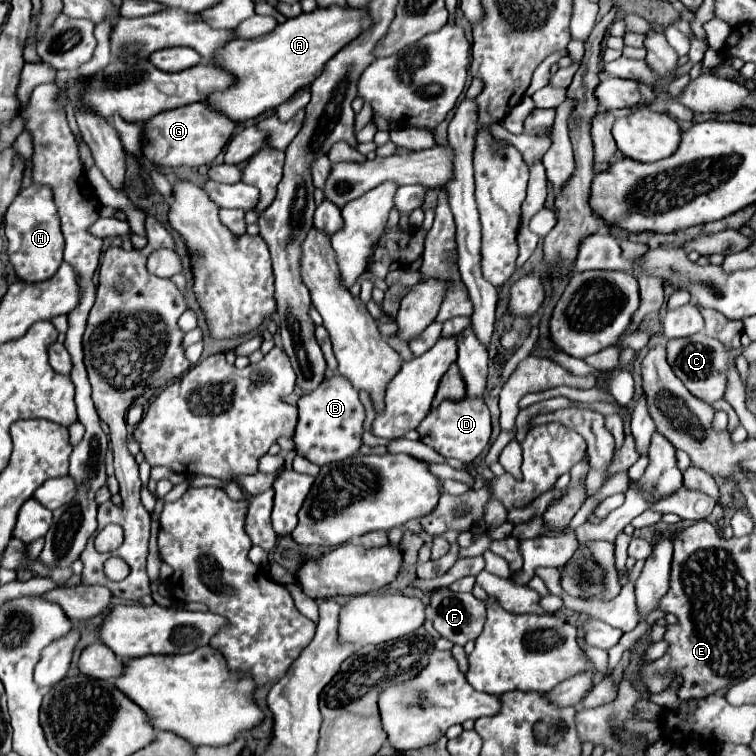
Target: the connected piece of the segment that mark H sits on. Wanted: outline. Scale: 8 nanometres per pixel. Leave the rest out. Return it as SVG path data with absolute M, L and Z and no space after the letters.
M33 184L21 190L5 212L5 236L7 236L7 258L19 280L43 282L51 278L63 262L63 234L59 214L51 198L51 190Z

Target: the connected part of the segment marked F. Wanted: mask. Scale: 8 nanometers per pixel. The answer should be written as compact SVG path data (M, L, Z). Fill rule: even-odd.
M439 588L429 594L427 616L443 638L461 646L479 636L487 618L483 600L475 598L471 592L451 594L447 588Z

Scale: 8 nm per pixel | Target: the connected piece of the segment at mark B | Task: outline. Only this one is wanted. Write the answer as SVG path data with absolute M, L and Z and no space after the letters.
M339 374L331 380L323 380L317 390L305 394L297 402L299 422L295 428L295 452L319 466L345 460L359 452L363 444L363 420L365 408L357 390Z

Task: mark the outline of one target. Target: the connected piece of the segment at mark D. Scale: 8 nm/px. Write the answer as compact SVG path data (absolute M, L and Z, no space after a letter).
M463 398L461 402L443 402L439 408L431 410L425 420L419 424L417 432L421 434L421 442L437 450L445 458L457 458L463 464L471 464L481 450L487 446L491 436L491 416L481 398L469 400Z

